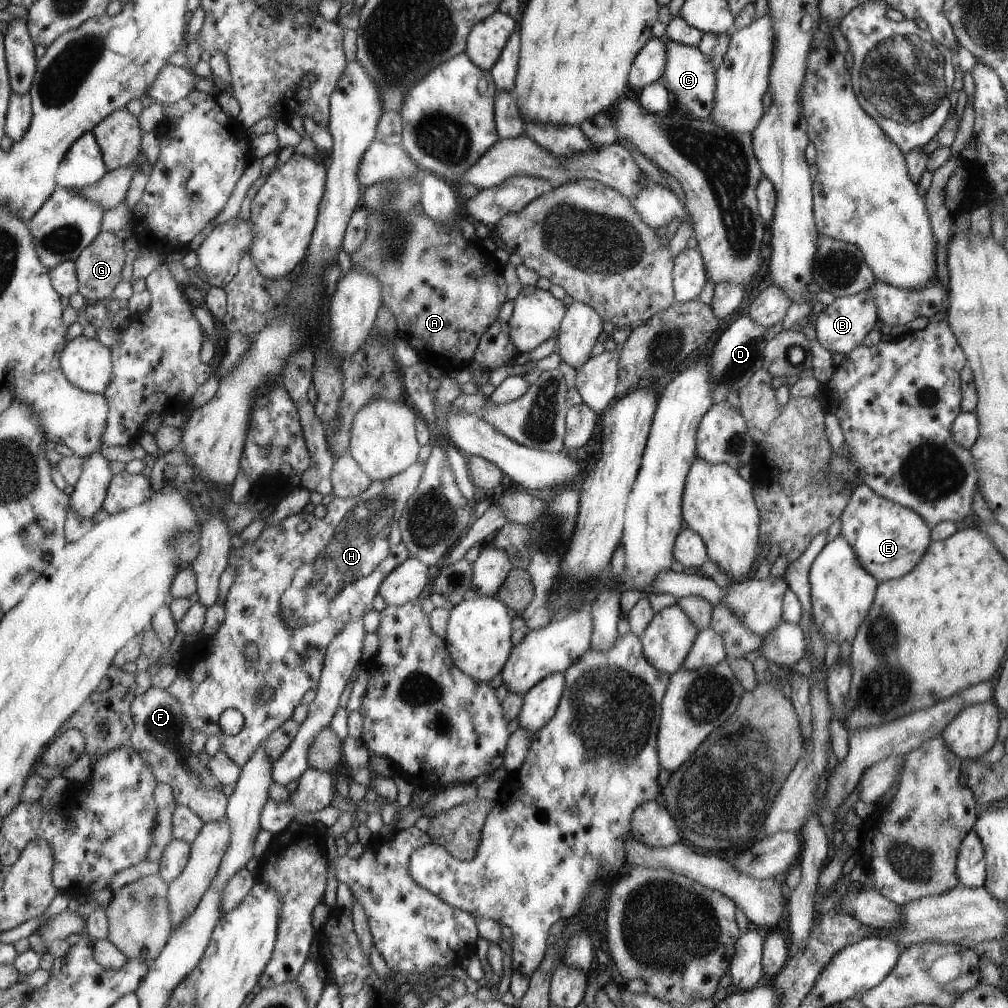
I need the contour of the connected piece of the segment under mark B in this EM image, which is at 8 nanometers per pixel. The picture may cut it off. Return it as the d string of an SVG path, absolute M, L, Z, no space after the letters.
M870 289L854 295L836 298L834 302L823 308L818 318L816 318L814 328L817 340L832 354L835 352L846 354L862 345L866 334L878 322L878 316L879 310Z

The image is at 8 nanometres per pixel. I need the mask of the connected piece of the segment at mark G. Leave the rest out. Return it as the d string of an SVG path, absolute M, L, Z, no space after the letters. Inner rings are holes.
M104 231L101 236L78 258L77 266L80 280L80 293L87 303L106 302L113 299L118 284L123 282L122 272L128 262L128 254L124 248L125 238L114 231Z

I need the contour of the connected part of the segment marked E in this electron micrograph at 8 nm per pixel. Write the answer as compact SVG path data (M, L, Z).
M861 481L854 488L841 519L841 534L853 545L861 564L879 584L914 571L932 546L932 528L924 517L913 509L877 496Z

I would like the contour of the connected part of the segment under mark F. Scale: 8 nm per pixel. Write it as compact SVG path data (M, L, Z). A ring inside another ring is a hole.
M152 687L147 692L139 691L133 707L135 728L132 746L153 770L157 782L171 786L177 805L185 805L203 822L220 821L229 798L216 789L218 782L209 768L200 765L198 756L190 750L194 732L181 711L180 702L166 689Z

